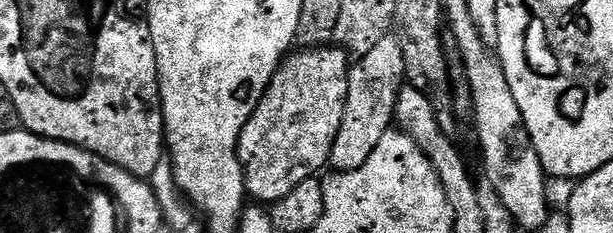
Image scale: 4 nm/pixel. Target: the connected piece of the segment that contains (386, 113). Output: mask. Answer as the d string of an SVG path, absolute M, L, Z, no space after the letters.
M388 36L381 40L381 44L374 46L356 62L359 63L350 67L347 76L349 92L345 100L345 116L331 149L330 165L339 172L356 170L369 160L377 144L381 144L381 136L392 129L399 90L405 85L405 56L398 37Z

